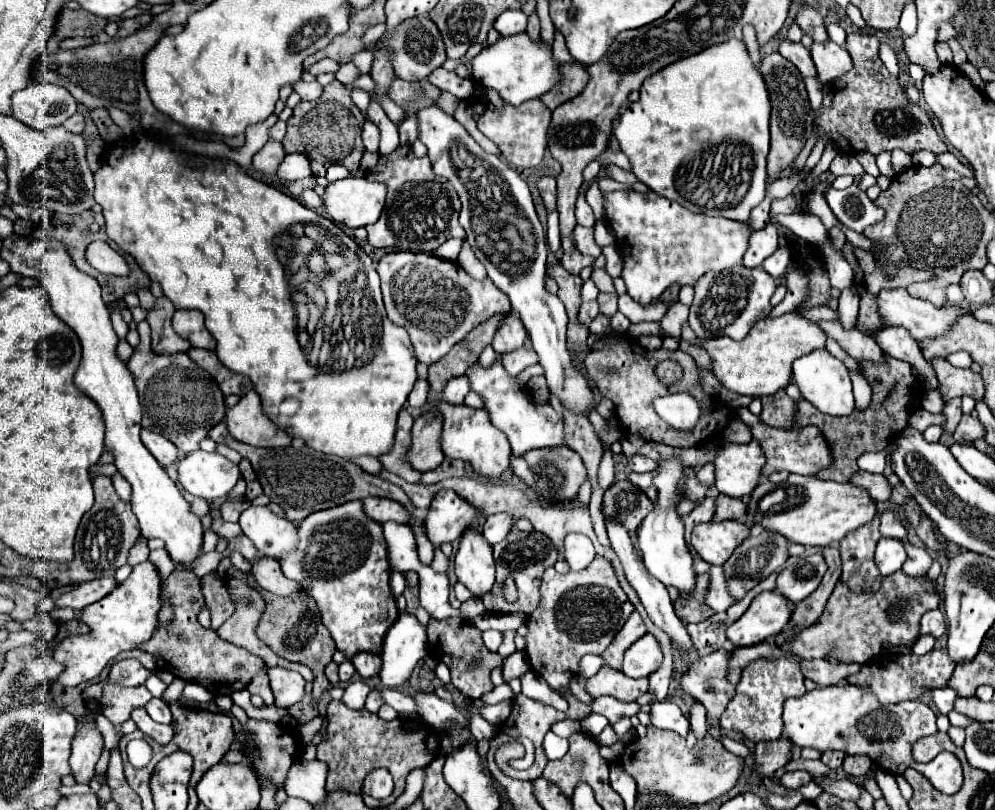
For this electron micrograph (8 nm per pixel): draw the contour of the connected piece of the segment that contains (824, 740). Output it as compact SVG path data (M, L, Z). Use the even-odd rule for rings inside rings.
M838 684L816 688L804 696L790 698L784 704L784 736L796 746L818 748L818 750L842 750L846 754L864 754L872 758L878 766L892 770L900 776L906 768L922 772L936 790L944 794L956 794L962 786L962 764L952 752L940 752L934 760L920 764L912 756L912 746L916 740L936 734L936 714L934 710L920 702L900 702L900 704L880 704L870 690L856 684Z

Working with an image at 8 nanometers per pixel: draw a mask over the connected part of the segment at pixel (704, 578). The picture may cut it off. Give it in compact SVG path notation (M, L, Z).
M708 572L700 574L696 592L692 596L680 596L680 600L674 604L676 614L684 624L702 622L714 614L714 610L704 602L704 594L708 592L708 582L710 582L710 574Z

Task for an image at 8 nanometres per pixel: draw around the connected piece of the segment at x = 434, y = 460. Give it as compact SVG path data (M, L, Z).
M438 408L424 412L414 422L412 448L408 454L408 460L414 466L414 470L426 472L442 464L444 452L440 450L440 430L442 430L442 418Z

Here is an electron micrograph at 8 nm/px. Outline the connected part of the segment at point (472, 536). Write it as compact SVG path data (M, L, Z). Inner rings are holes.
M470 526L460 538L460 546L454 560L454 570L458 580L468 586L468 590L482 598L492 590L494 584L494 558L492 546L484 542L478 528Z

